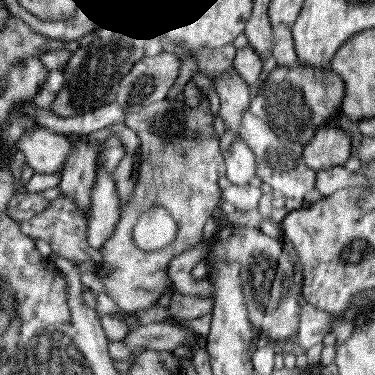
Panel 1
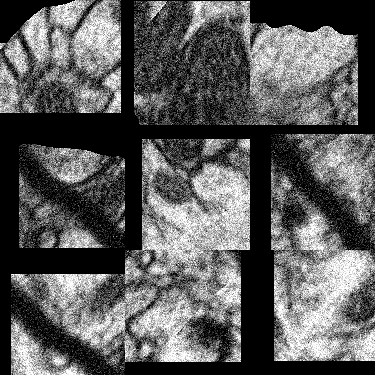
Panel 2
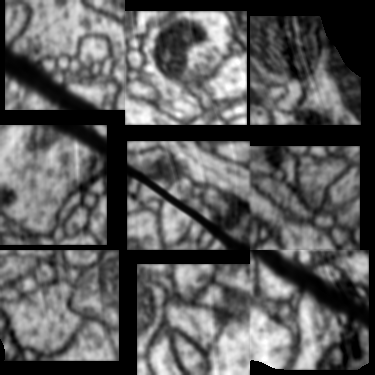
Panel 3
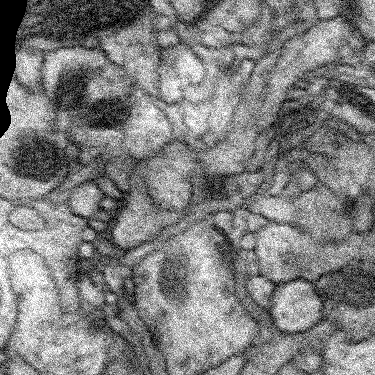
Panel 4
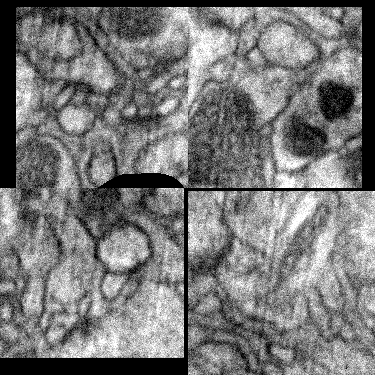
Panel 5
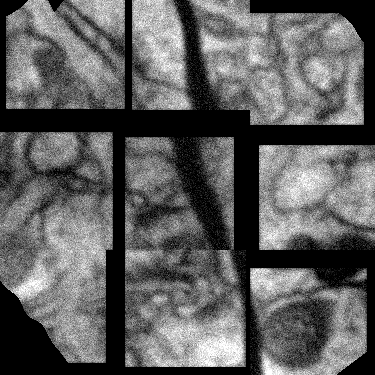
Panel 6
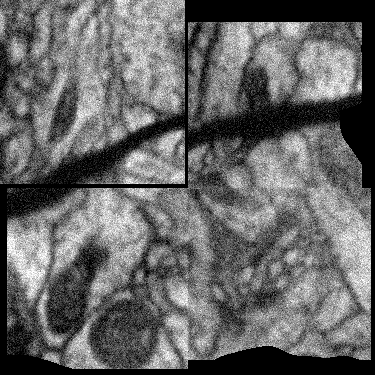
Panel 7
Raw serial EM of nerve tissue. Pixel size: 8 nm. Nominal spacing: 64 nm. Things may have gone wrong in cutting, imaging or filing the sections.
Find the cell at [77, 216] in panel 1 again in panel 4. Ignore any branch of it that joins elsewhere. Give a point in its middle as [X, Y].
[260, 33]

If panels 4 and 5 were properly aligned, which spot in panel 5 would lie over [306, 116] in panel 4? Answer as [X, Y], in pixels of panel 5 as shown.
[327, 285]

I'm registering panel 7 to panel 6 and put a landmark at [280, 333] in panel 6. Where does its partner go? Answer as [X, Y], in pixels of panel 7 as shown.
[132, 325]

